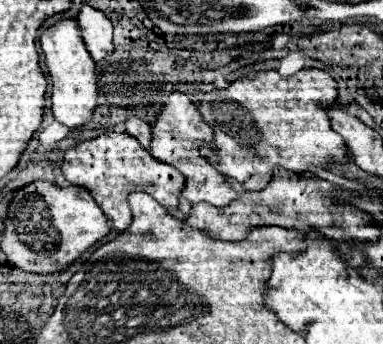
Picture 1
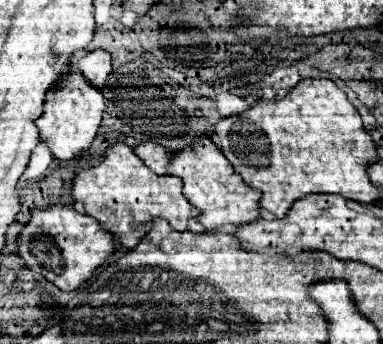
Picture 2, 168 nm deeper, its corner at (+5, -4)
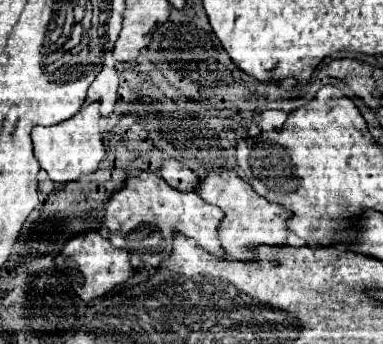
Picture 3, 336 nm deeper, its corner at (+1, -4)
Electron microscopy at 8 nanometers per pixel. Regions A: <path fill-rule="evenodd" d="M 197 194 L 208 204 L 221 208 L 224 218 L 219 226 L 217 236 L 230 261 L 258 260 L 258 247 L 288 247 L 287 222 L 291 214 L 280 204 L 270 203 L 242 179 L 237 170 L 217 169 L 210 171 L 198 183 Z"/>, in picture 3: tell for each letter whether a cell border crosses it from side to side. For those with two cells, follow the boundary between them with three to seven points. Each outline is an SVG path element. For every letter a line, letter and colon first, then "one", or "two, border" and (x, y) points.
A: one

